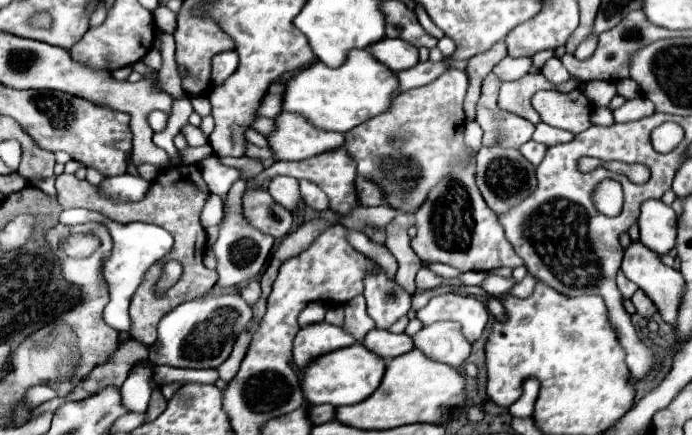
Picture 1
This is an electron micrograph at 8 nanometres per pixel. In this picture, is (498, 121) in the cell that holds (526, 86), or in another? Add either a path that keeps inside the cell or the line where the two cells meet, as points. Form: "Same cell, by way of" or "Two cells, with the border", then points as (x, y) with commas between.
Two cells, with the border (502, 81), (498, 106), (503, 111), (521, 116), (535, 125)

